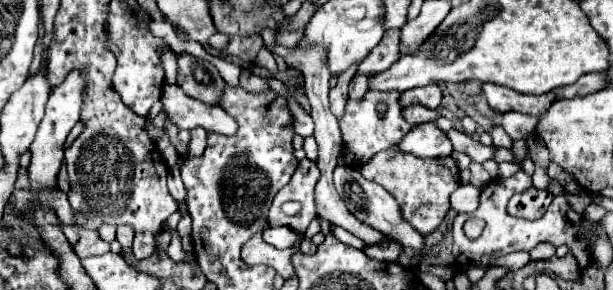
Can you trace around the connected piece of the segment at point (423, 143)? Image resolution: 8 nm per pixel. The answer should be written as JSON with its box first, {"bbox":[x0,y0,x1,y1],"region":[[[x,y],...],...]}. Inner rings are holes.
{"bbox":[397,123,453,157],"region":[[[433,123],[415,125],[397,147],[403,153],[413,153],[415,157],[447,157],[453,151],[447,135]]]}

